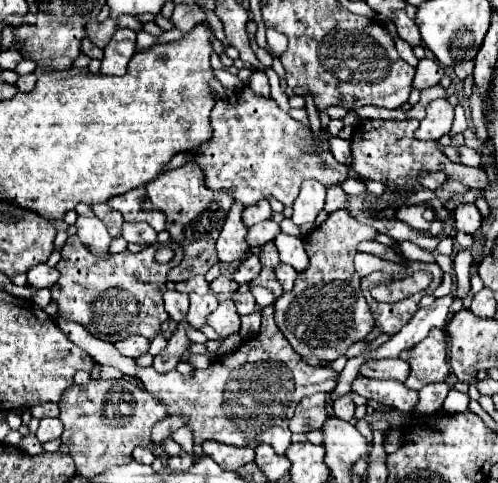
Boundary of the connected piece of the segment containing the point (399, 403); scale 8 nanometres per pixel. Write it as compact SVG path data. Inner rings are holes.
M358 375L352 381L352 391L366 399L376 399L382 405L390 405L402 413L410 413L418 403L418 393L400 381L378 381Z

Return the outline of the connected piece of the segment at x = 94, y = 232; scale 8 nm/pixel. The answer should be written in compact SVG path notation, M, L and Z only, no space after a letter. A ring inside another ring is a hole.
M78 215L78 219L76 219L76 235L86 245L86 249L90 249L94 255L98 255L98 257L108 255L108 245L112 241L112 237L108 235L106 225L102 221L98 221L96 217Z

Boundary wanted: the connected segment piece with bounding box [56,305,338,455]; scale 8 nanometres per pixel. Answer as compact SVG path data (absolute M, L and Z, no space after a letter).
M274 305L262 309L262 325L256 337L244 339L234 353L216 357L208 369L194 369L188 375L178 371L160 375L152 367L142 369L134 363L134 359L120 355L112 343L92 337L82 325L62 317L56 325L60 325L64 335L74 341L74 345L80 345L80 349L84 349L96 363L112 365L124 375L136 375L144 389L168 407L170 415L188 415L188 425L194 431L194 443L212 439L226 445L252 449L268 443L278 455L284 455L290 447L292 435L288 421L296 405L312 393L332 393L338 385L338 373L330 365L312 367L306 361L300 361L300 355L296 355L274 321Z

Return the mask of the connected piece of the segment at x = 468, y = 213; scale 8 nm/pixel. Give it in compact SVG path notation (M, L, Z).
M460 205L456 211L454 211L454 219L456 219L456 229L462 231L462 233L476 233L482 225L482 217L476 209L476 205Z

